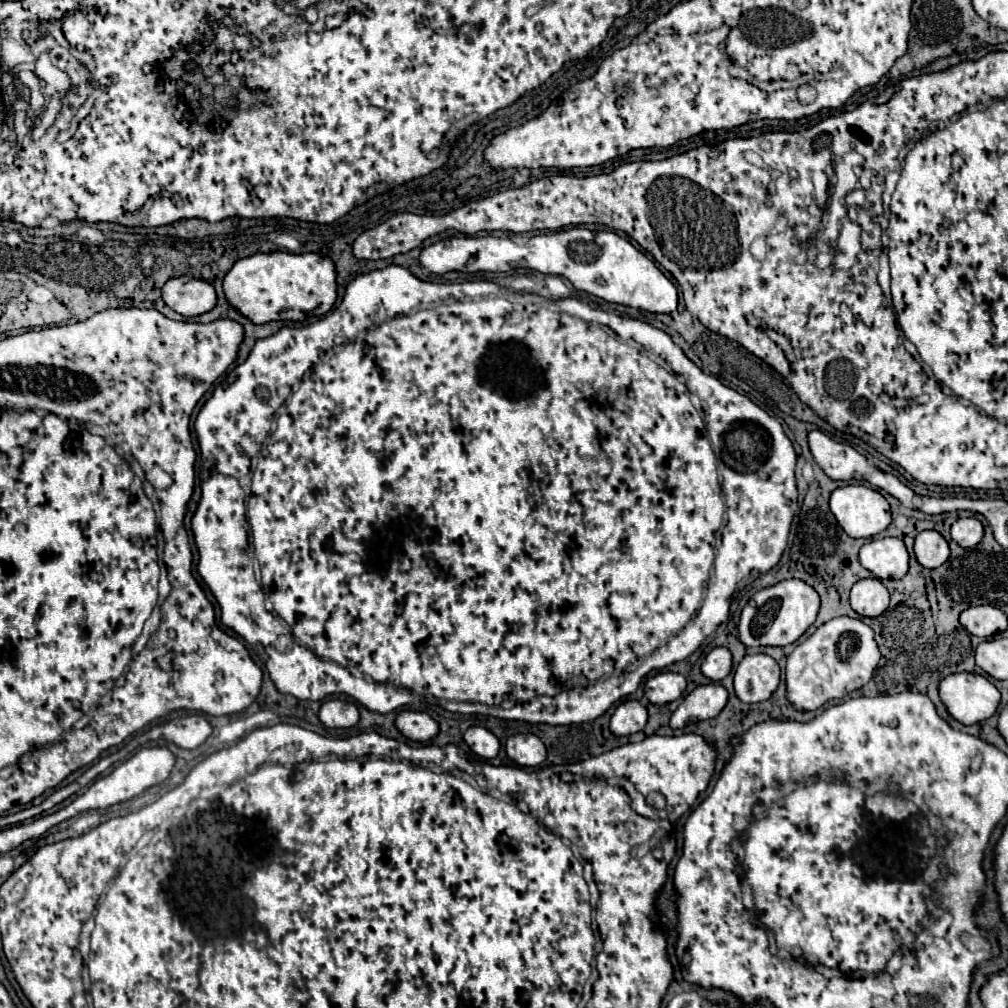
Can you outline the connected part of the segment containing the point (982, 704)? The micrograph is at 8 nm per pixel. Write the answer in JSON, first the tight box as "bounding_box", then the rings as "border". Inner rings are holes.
{"bounding_box":[938,673,1000,725],"border":[[[978,673],[948,675],[938,691],[950,715],[964,725],[992,717],[1000,703],[1000,691]]]}

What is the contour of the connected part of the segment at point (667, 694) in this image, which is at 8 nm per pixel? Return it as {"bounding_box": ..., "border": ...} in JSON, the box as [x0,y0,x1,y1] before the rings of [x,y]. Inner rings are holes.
{"bounding_box":[644,671,686,705],"border":[[[670,671],[656,673],[648,677],[644,683],[644,695],[648,697],[650,703],[656,703],[656,705],[676,701],[678,697],[682,697],[684,689],[686,689],[686,677]]]}

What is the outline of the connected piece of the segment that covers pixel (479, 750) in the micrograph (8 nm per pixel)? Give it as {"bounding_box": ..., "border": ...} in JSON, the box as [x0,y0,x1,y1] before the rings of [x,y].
{"bounding_box":[464,727,500,759],"border":[[[470,727],[464,733],[464,741],[478,757],[484,757],[484,759],[494,759],[500,749],[498,739],[484,727]]]}

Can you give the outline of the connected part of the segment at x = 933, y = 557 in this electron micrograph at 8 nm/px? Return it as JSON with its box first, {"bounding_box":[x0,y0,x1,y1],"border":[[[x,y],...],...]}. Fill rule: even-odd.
{"bounding_box":[914,531,950,569],"border":[[[922,531],[914,541],[914,553],[920,565],[936,569],[950,557],[950,547],[938,531]]]}

